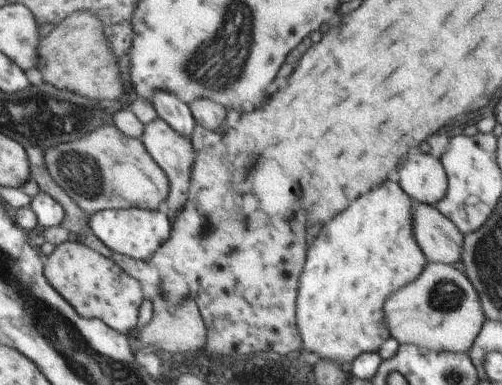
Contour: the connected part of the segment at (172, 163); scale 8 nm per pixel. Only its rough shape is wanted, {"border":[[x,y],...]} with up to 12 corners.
{"border":[[163,118],[140,138],[169,180],[170,219],[186,204],[195,162],[191,137]]}

